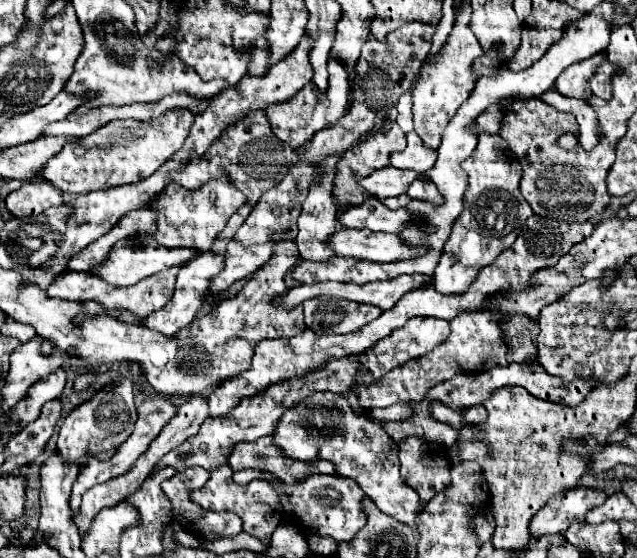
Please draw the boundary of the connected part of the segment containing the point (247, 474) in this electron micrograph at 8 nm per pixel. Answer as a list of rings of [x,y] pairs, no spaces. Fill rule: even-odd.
[[[243,468],[243,470],[233,474],[233,480],[239,482],[239,484],[247,484],[249,480],[255,480],[255,478],[269,482],[277,490],[279,498],[283,494],[281,506],[283,506],[283,510],[289,508],[289,514],[287,514],[289,520],[295,520],[295,522],[299,520],[303,526],[313,528],[321,536],[331,536],[337,542],[351,540],[365,526],[365,522],[367,522],[367,516],[363,514],[363,508],[361,508],[361,498],[365,496],[363,490],[355,482],[351,482],[347,478],[341,478],[337,474],[333,474],[333,476],[327,476],[327,474],[309,474],[307,478],[299,480],[295,484],[283,484],[283,482],[279,482],[279,478],[275,474],[263,472],[263,470],[255,470],[255,468]],[[287,492],[289,492],[289,504],[285,502],[285,494]],[[323,496],[331,498],[331,506],[321,504]]]

